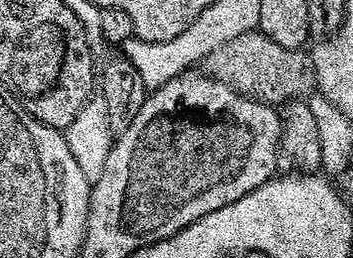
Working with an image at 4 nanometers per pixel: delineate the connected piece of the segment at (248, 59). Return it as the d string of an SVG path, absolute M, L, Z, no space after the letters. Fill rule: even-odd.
M249 31L244 37L235 37L228 45L220 45L216 53L207 57L205 74L218 79L236 93L246 95L257 103L282 105L295 97L310 97L316 91L314 60L305 50L284 49L261 31Z

